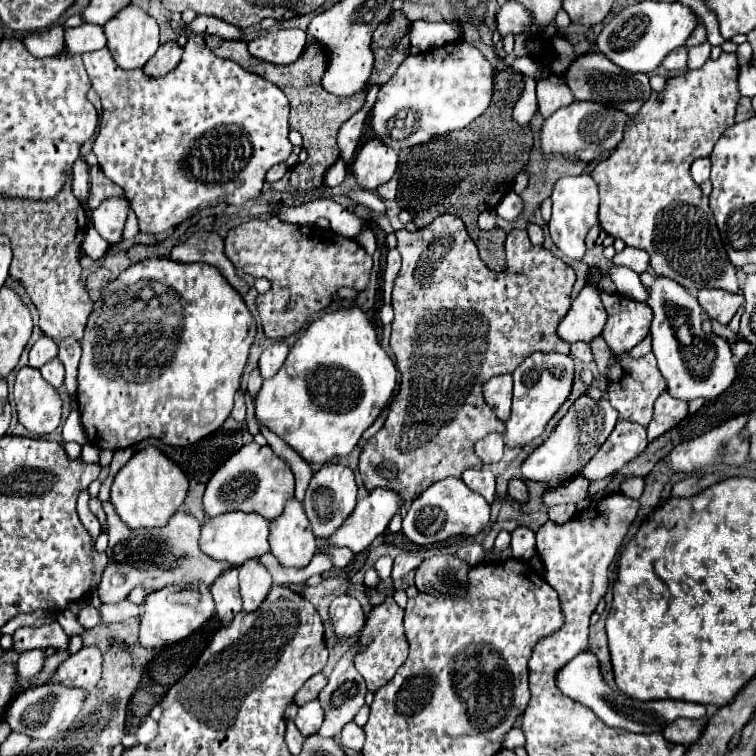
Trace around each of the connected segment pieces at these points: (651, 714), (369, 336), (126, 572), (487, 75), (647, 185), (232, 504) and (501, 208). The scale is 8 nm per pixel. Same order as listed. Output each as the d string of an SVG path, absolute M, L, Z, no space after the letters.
M581 653L575 659L571 659L565 669L557 675L557 685L559 689L567 695L573 697L575 701L581 701L583 705L591 707L593 713L605 721L609 727L621 727L629 729L635 733L653 733L653 731L663 731L671 721L689 717L689 719L701 719L705 715L705 705L699 703L687 703L687 701L637 701L627 695L619 695L619 691L613 691L601 677L599 671L599 661L593 653Z
M343 309L315 319L309 329L291 347L283 367L275 377L263 381L257 395L255 413L273 433L277 433L291 449L295 449L307 463L325 465L333 457L345 457L359 443L365 429L373 425L381 409L395 391L397 369L389 355L381 349L377 333L369 317L361 309Z
M105 503L103 509L107 513L109 535L109 563L99 583L99 597L103 603L123 601L127 593L139 585L147 591L159 591L167 585L191 587L203 583L205 587L211 587L221 577L221 573L235 569L233 565L207 557L199 549L199 523L185 511L177 511L171 521L161 529L127 529L125 523L121 523L121 519L117 517L117 513L113 513L113 507L109 503Z
M465 41L407 57L397 73L379 87L377 101L367 113L375 137L401 151L455 129L467 127L489 105L493 93L493 67L481 51Z
M723 51L717 61L709 59L695 71L689 71L681 77L671 77L663 97L657 97L655 93L649 97L649 101L635 115L635 125L629 127L629 133L625 133L625 141L591 171L591 177L599 185L599 225L603 231L623 239L629 247L647 251L651 255L651 267L657 275L669 277L691 291L703 287L717 287L729 293L739 291L737 271L729 263L729 257L723 249L713 213L709 209L709 199L689 177L691 163L699 157L709 157L721 133L735 123L735 107L741 97L737 89L737 73L737 55Z
M257 443L243 445L233 457L229 457L221 469L209 479L203 507L209 517L227 513L227 511L245 511L245 513L261 513L263 517L279 517L285 509L285 503L293 499L295 479L289 465L277 457L269 445L259 447Z
M507 195L507 197L503 197L503 201L495 207L497 215L503 217L503 219L509 219L509 221L515 219L521 213L521 209L523 209L523 201L521 201L519 195Z

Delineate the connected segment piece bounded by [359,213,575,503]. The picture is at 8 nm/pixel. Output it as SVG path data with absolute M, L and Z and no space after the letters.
M449 213L439 215L423 229L413 233L401 229L395 235L403 265L393 287L395 319L391 325L391 349L401 373L401 383L383 429L375 433L361 451L359 473L367 491L391 487L405 497L405 503L411 503L435 481L461 477L465 469L481 469L483 461L475 455L473 445L489 433L505 433L505 423L499 421L485 403L485 381L493 375L513 373L521 357L535 351L569 355L571 345L557 335L557 327L571 307L569 295L575 283L575 271L543 245L533 245L525 231L513 229L505 241L507 271L493 273L481 261L477 245L469 237L463 221Z

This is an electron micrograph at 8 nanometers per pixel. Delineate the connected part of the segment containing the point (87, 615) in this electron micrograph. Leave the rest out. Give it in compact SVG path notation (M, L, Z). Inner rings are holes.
M85 605L81 609L81 613L79 613L77 619L79 619L79 623L81 623L83 629L91 629L93 625L99 623L99 611L95 611L91 605Z

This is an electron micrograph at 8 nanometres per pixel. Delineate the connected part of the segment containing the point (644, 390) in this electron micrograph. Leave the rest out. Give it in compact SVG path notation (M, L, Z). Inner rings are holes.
M629 353L615 355L609 359L605 379L607 379L607 399L619 411L619 419L635 421L635 423L647 427L653 417L655 399L667 389L665 379L661 377L661 373L657 369L655 355L653 353L647 353L645 357L631 357Z

